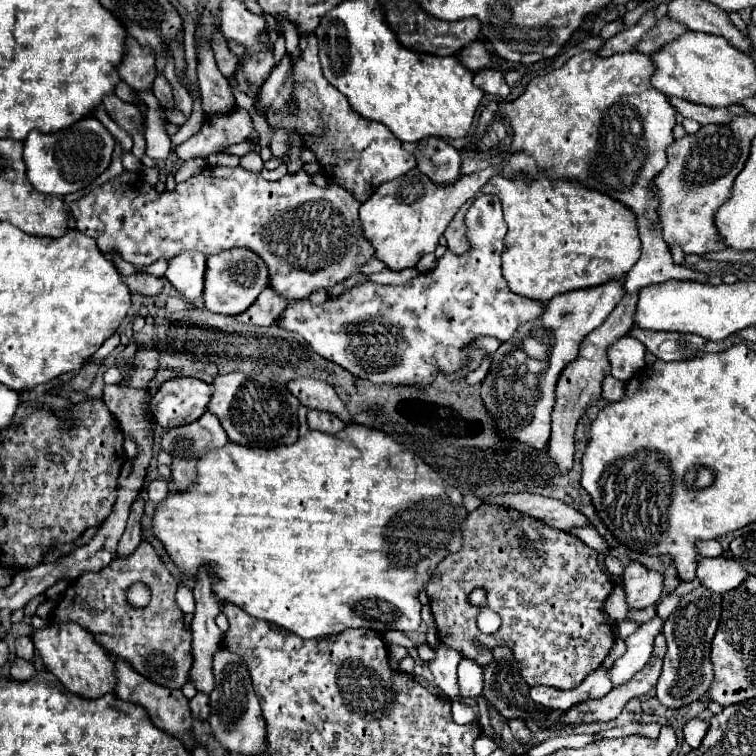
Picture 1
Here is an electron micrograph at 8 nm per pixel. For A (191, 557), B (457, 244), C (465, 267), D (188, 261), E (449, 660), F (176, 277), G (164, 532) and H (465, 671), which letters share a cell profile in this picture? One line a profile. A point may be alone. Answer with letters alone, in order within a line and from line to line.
A G
B
C
D F
E
H

